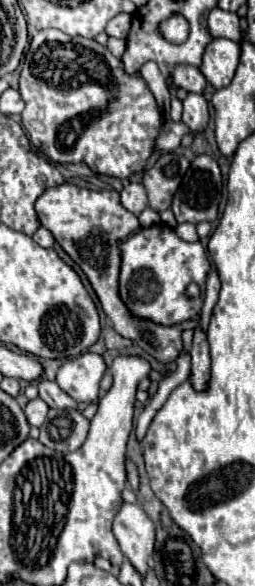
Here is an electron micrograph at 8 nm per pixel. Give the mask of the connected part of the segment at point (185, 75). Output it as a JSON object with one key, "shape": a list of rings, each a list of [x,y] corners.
{"shape":[[[177,64],[173,68],[173,82],[175,82],[175,86],[185,88],[187,92],[197,92],[197,94],[203,94],[205,84],[207,84],[201,70],[197,66],[189,66],[189,64]]]}

